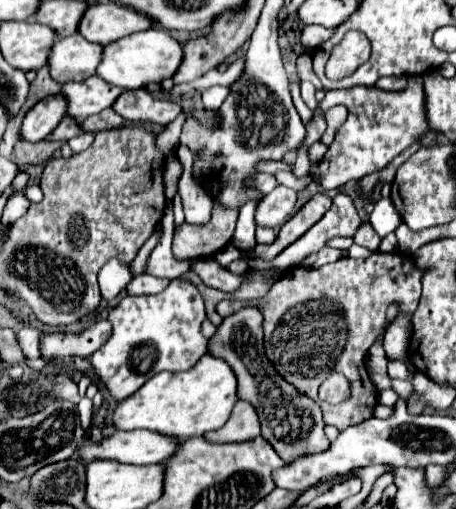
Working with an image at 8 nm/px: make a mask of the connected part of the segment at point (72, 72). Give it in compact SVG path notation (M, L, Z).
M79 34L55 40L55 46L51 46L47 58L49 74L59 84L71 80L81 82L87 76L93 76L99 62L101 62L101 46L87 42Z

